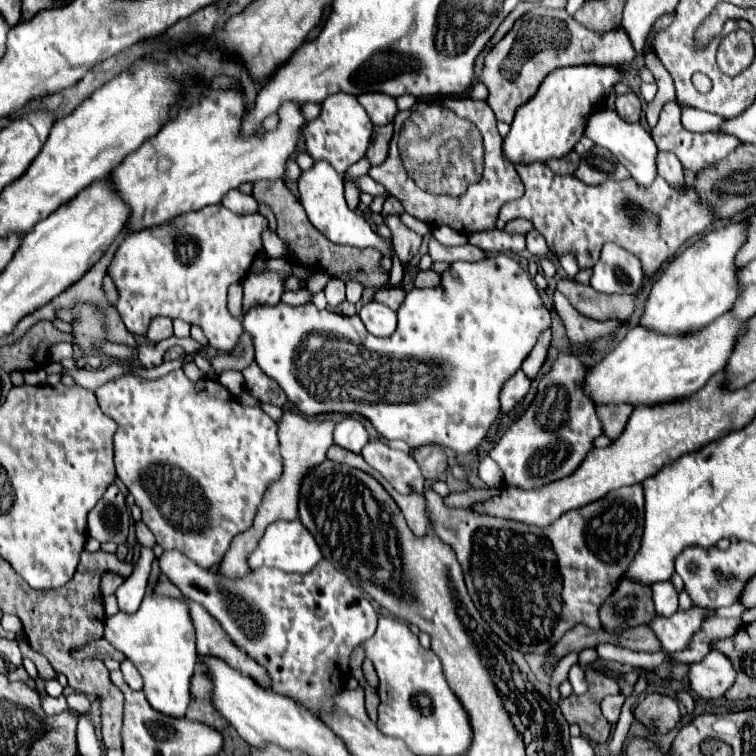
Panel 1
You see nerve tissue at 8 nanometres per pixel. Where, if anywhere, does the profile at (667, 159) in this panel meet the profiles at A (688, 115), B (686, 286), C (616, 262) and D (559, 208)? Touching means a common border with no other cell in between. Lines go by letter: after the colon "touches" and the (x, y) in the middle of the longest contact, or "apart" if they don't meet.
A: apart
B: apart
C: apart
D: touches (670, 184)

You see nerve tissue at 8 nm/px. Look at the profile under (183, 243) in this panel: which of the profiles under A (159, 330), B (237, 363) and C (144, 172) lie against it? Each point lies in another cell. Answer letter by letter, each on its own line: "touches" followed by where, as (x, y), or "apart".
A: touches (154, 318)
B: touches (236, 343)
C: touches (173, 217)

